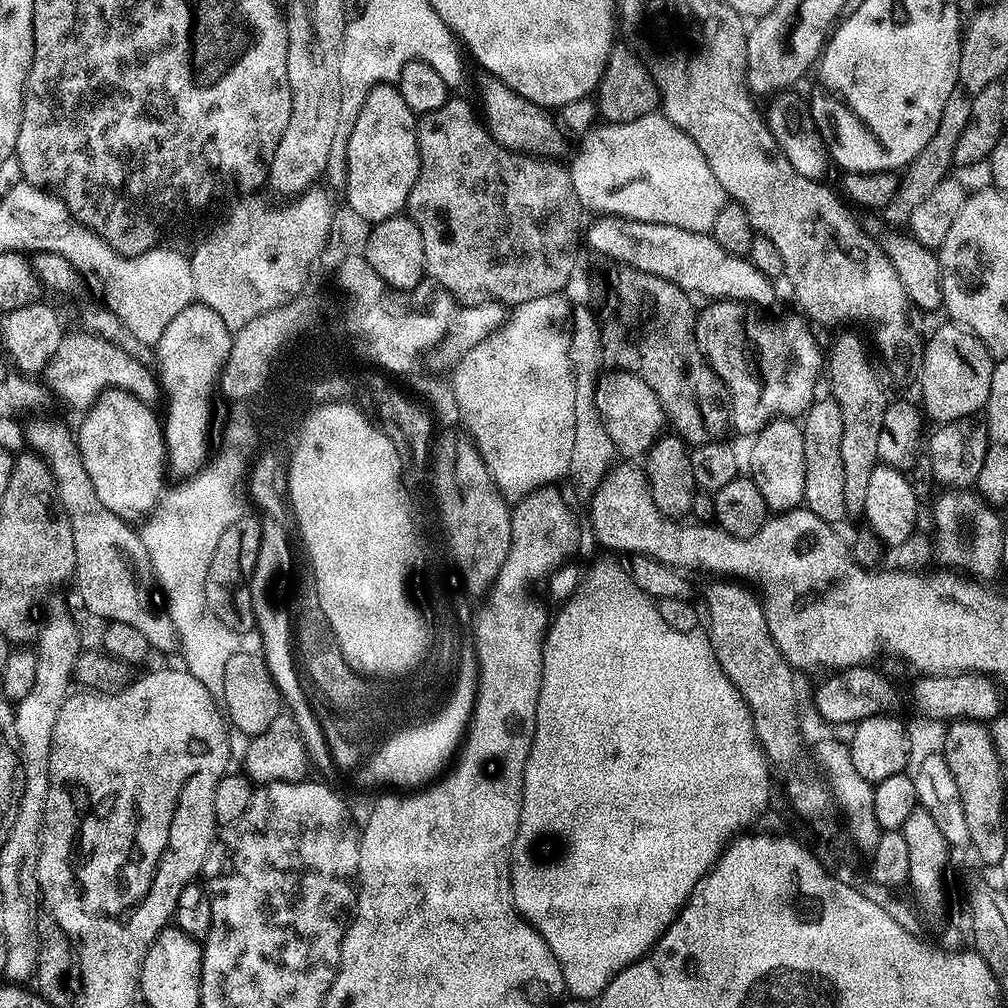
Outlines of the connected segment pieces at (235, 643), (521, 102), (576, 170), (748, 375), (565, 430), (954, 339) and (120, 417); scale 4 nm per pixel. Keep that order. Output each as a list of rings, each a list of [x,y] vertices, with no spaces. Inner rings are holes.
[[[181,484],[184,484],[181,488],[174,489],[172,493],[169,491],[163,503],[143,521],[144,528],[139,529],[140,540],[148,551],[155,583],[164,587],[167,607],[176,626],[179,651],[184,651],[186,663],[196,664],[194,674],[198,682],[210,690],[214,702],[223,705],[226,698],[222,687],[226,678],[226,662],[241,644],[236,637],[237,629],[226,626],[209,610],[206,574],[210,570],[210,558],[214,558],[218,538],[222,538],[231,522],[230,518],[222,518],[224,522],[208,522],[218,516],[216,508],[212,508],[214,500],[204,500],[204,488],[198,488],[198,484]],[[206,502],[210,502],[210,508],[206,508]]]
[[[488,74],[483,78],[485,80],[480,84],[479,107],[482,109],[483,123],[494,139],[503,148],[511,148],[514,152],[531,154],[537,158],[560,158],[564,152],[565,129],[558,120],[556,125],[556,120],[552,117],[555,115],[549,109],[540,108],[534,102],[522,98],[495,76]]]
[[[659,111],[651,112],[650,115],[643,115],[642,118],[634,119],[630,122],[601,123],[589,129],[581,140],[583,140],[582,146],[572,164],[570,163],[569,172],[571,174],[571,180],[574,182],[574,190],[578,194],[580,205],[587,211],[590,209],[594,210],[593,213],[596,214],[628,217],[634,221],[654,222],[660,225],[678,226],[679,229],[686,229],[691,232],[709,233],[714,226],[715,219],[718,218],[718,213],[728,203],[725,191],[719,185],[718,178],[714,176],[714,172],[710,168],[709,160],[702,154],[702,150],[698,149],[698,144],[685,134],[680,127],[674,126],[667,116]]]
[[[716,300],[709,308],[701,307],[696,318],[696,341],[700,343],[700,348],[704,351],[704,356],[708,359],[708,365],[714,369],[716,373],[722,378],[724,385],[728,387],[728,394],[730,397],[730,422],[731,425],[737,428],[742,435],[747,438],[755,437],[762,431],[767,424],[772,420],[779,420],[781,418],[800,418],[807,413],[808,409],[812,407],[814,401],[817,399],[816,383],[822,380],[822,369],[825,367],[826,360],[822,355],[822,348],[816,345],[816,340],[812,337],[813,329],[799,315],[788,316],[785,320],[776,320],[769,326],[765,332],[760,332],[760,316],[755,307],[751,303],[741,302],[739,300]]]
[[[563,295],[543,296],[542,298],[534,298],[525,304],[515,305],[511,309],[510,315],[500,325],[500,329],[492,332],[489,336],[485,336],[483,340],[476,341],[467,349],[468,353],[455,362],[454,371],[450,376],[450,396],[454,401],[454,408],[460,411],[460,416],[464,419],[464,428],[470,434],[472,440],[477,440],[484,448],[484,455],[487,457],[488,464],[491,464],[493,472],[496,474],[498,485],[504,485],[504,490],[511,496],[515,502],[519,502],[528,497],[531,492],[535,492],[537,488],[546,488],[555,485],[556,480],[564,480],[569,475],[568,467],[570,466],[570,458],[574,449],[575,438],[575,420],[574,420],[574,392],[576,379],[572,375],[572,366],[570,360],[570,342],[569,336],[569,320],[570,320],[570,304],[564,301]]]
[[[947,322],[932,337],[927,337],[924,355],[918,369],[920,396],[924,399],[923,411],[929,421],[949,424],[951,420],[966,420],[985,411],[990,398],[990,378],[994,367],[994,357],[976,335],[955,322]]]
[[[109,388],[101,392],[100,397],[91,408],[83,413],[84,421],[78,431],[78,443],[82,462],[86,466],[86,474],[90,474],[90,482],[94,482],[94,491],[106,510],[114,510],[114,514],[125,518],[132,516],[143,517],[151,513],[161,503],[164,488],[164,474],[166,475],[166,447],[161,417],[155,416],[148,409],[145,401],[138,399],[133,392],[126,392],[122,388]]]

